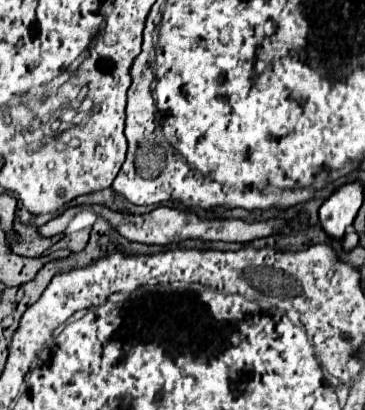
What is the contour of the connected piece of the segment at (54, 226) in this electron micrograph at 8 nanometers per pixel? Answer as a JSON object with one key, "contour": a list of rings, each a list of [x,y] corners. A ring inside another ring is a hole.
{"contour":[[[70,207],[70,209],[66,209],[66,211],[64,211],[60,217],[56,217],[56,219],[52,219],[52,221],[48,221],[46,225],[42,225],[42,227],[38,229],[38,233],[40,233],[40,235],[44,235],[44,237],[62,235],[62,233],[66,231],[68,223],[74,219],[76,211],[78,211],[78,207]]]}

